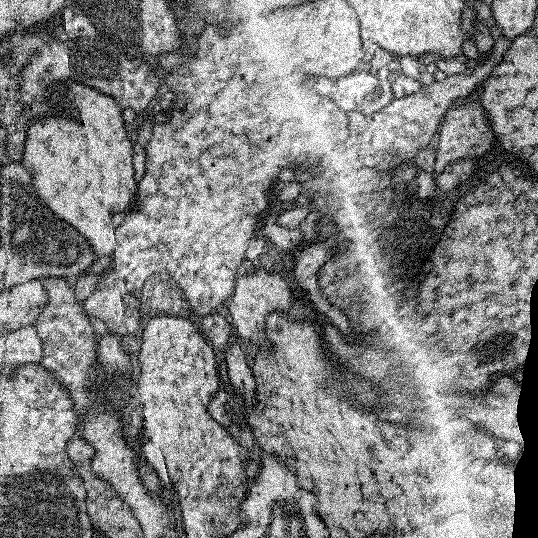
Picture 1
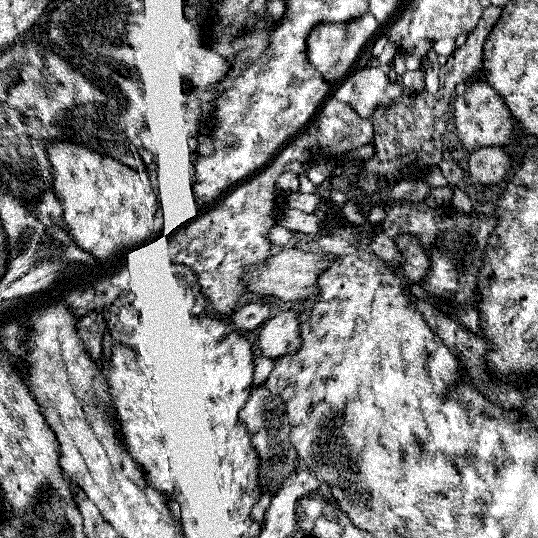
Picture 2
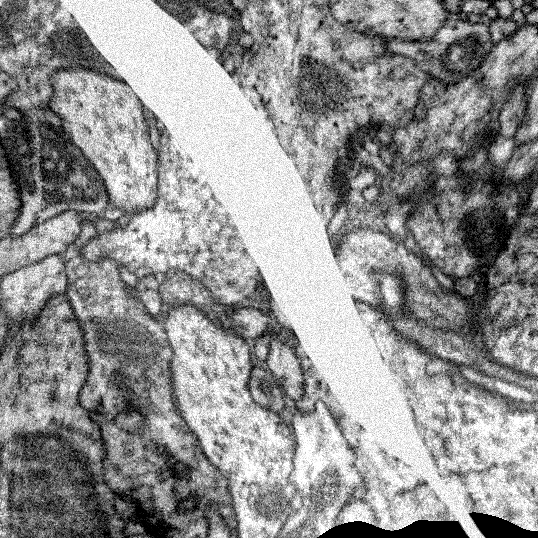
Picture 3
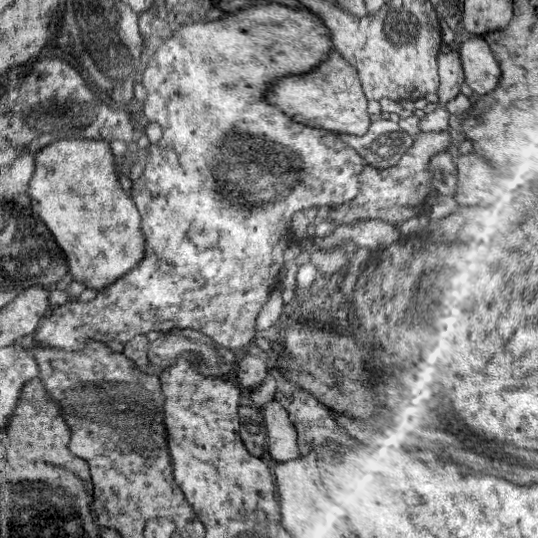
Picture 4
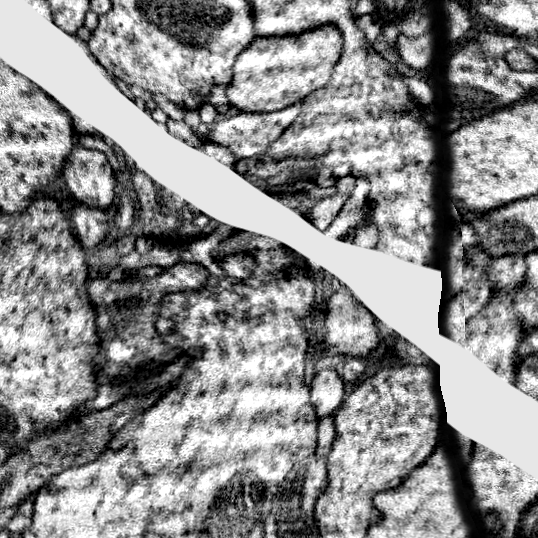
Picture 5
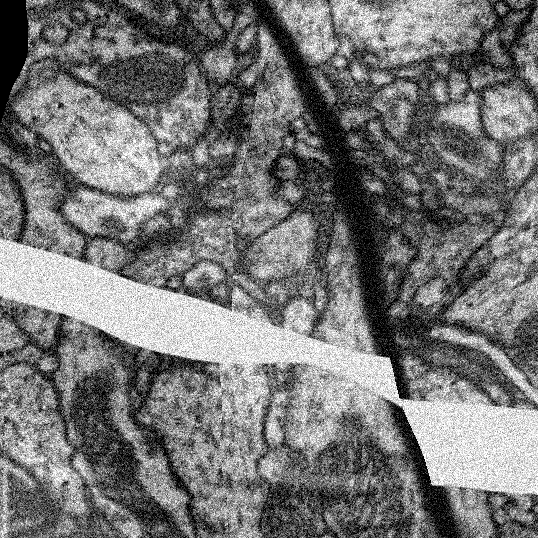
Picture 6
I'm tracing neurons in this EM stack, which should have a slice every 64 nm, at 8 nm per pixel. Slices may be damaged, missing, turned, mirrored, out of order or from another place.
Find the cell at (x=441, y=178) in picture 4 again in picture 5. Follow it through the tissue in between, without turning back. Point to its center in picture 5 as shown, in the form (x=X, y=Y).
(x=124, y=246)

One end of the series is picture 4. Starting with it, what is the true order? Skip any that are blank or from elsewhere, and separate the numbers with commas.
4, 3, 1, 2, 5, 6

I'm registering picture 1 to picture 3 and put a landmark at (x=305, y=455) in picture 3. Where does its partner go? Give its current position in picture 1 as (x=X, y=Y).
(x=265, y=478)

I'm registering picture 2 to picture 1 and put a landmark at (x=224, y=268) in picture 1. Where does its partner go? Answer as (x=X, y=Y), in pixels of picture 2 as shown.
(x=256, y=263)

